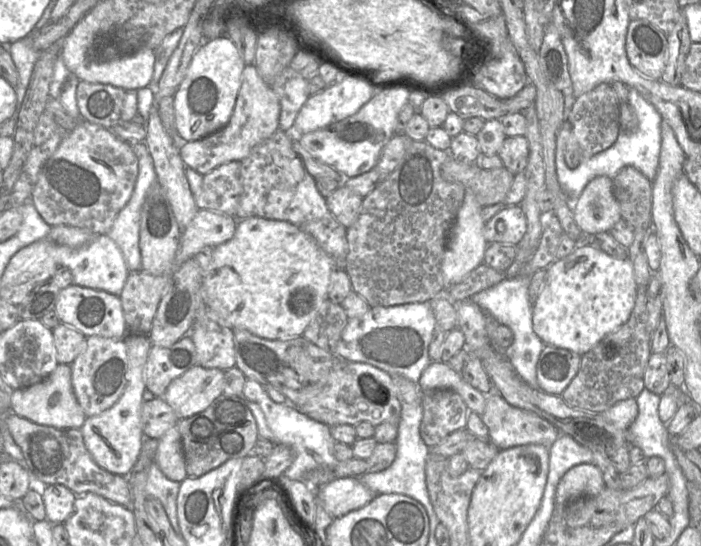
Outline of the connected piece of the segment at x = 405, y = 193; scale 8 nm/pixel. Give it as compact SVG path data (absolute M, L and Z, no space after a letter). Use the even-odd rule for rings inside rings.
M425 140L412 141L398 166L363 198L356 221L347 228L345 271L353 291L364 298L370 307L423 303L444 289L441 263L449 232L466 190L461 183L448 181L442 176L441 167L449 156L449 151L436 149Z

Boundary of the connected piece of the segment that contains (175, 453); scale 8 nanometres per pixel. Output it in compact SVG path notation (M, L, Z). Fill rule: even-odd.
M177 427L170 428L157 440L154 462L170 480L181 483L188 475L181 435Z

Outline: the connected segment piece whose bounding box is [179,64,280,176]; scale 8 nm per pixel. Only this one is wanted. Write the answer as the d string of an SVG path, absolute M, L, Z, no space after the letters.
M246 65L228 124L202 139L183 142L179 147L181 158L186 167L192 168L203 176L222 164L241 161L248 156L253 147L279 130L279 117L279 98L270 85L262 79L256 66Z

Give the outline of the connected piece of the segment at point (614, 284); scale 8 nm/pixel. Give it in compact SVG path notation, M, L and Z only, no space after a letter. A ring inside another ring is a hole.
M589 243L579 244L571 254L563 259L556 259L547 267L544 288L533 304L533 330L545 346L565 349L583 356L606 335L628 321L635 305L637 287L629 258L617 259Z

